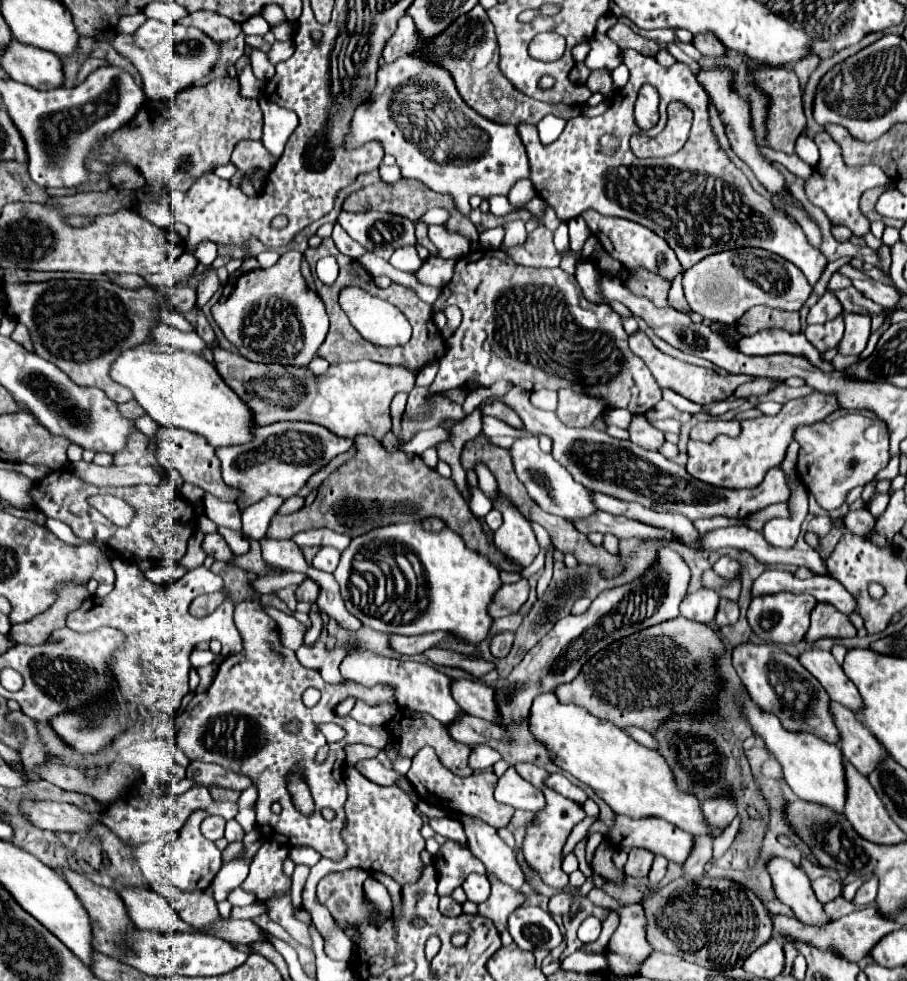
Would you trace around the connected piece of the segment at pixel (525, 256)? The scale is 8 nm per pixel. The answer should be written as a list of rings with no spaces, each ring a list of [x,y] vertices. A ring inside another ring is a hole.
[[[544,226],[528,234],[522,246],[512,246],[504,250],[516,264],[534,266],[534,268],[552,268],[556,266],[556,248],[552,242],[552,232]]]

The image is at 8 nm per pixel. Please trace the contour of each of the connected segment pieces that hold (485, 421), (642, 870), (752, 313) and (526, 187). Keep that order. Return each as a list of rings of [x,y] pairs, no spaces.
[[[484,416],[482,418],[482,434],[492,438],[492,436],[512,436],[512,438],[524,438],[530,436],[526,430],[516,430],[512,426],[508,426],[506,422],[492,418],[492,416]]]
[[[632,848],[628,852],[628,862],[624,866],[626,876],[634,876],[634,878],[648,876],[650,866],[652,866],[652,860],[654,860],[654,854],[652,852],[648,852],[644,848]]]
[[[756,306],[756,308],[750,308],[736,322],[736,330],[742,336],[752,336],[762,328],[782,328],[796,334],[800,332],[800,312],[784,312],[778,308]]]
[[[518,180],[518,182],[512,186],[512,192],[508,194],[508,200],[510,200],[510,204],[514,204],[514,206],[522,206],[522,204],[530,202],[534,196],[536,196],[536,190],[534,190],[532,182],[530,182],[530,180]]]

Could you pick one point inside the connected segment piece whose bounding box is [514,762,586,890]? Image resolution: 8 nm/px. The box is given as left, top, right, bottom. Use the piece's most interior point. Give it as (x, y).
(542, 848)

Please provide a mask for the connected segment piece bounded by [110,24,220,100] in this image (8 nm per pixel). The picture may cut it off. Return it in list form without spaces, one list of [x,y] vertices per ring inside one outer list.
[[[180,24],[176,26],[176,42],[174,40],[162,42],[148,52],[138,50],[134,46],[132,36],[126,36],[126,34],[112,34],[110,44],[122,56],[132,60],[132,64],[138,68],[138,72],[142,74],[144,94],[148,100],[172,100],[180,92],[188,90],[198,80],[206,78],[212,72],[214,64],[218,62],[218,54],[220,54],[220,44],[214,42],[210,36],[206,36],[202,30],[192,28],[192,26],[180,26]]]

